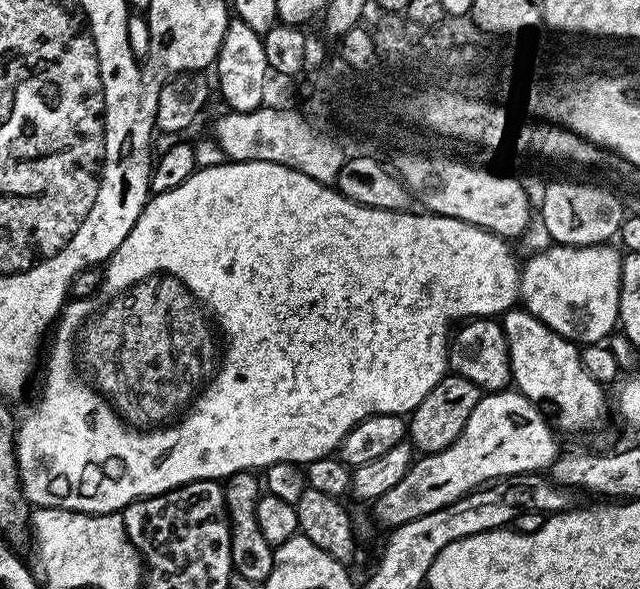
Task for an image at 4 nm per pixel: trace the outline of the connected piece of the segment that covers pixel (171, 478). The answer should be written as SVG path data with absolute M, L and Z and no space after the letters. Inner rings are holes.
M225 161L215 165L215 167L200 167L194 170L188 177L188 181L184 181L180 185L176 185L176 189L165 191L159 195L147 199L146 207L140 213L140 217L136 221L136 225L132 225L132 229L128 233L128 237L124 237L124 241L115 249L113 255L110 256L104 267L104 285L99 287L97 292L89 297L78 297L73 301L67 302L60 318L57 320L56 326L53 328L52 336L54 340L50 343L50 352L45 352L44 363L46 359L46 376L43 377L42 396L38 399L38 407L34 407L26 416L23 417L22 423L16 427L16 450L18 453L18 478L22 481L22 494L26 497L26 502L39 507L63 507L69 511L79 511L80 513L88 513L89 515L112 515L120 513L130 503L135 503L138 499L146 499L150 495L159 495L165 491L171 491L177 487L183 487L186 483L194 483L198 479L217 479L225 481L231 475L240 473L241 471L254 471L255 469L265 469L268 465L272 465L276 461L292 461L308 465L317 459L325 459L333 456L338 448L342 445L344 438L353 427L360 425L360 421L364 421L369 415L401 415L409 416L410 412L415 411L420 405L420 401L424 401L424 397L428 397L428 393L432 393L432 389L440 382L442 376L447 374L447 350L448 340L452 335L453 323L461 324L463 321L469 320L471 317L498 317L503 313L511 310L515 306L514 303L518 299L518 294L522 291L521 306L533 313L544 325L548 325L548 329L552 329L556 333L560 333L566 339L579 345L587 343L603 342L619 326L618 306L620 305L620 293L622 292L622 261L623 256L617 255L613 251L613 246L599 245L596 247L563 247L561 245L550 245L547 251L542 251L539 255L534 255L526 263L526 268L521 271L518 268L518 259L510 252L511 244L507 240L500 238L499 235L493 235L491 231L486 231L483 227L477 227L471 223L465 223L459 219L452 217L444 217L443 215L431 215L429 213L421 213L422 215L414 215L413 210L409 211L385 211L384 209L372 209L365 207L359 203L354 203L348 197L344 197L333 186L325 183L317 183L312 177L305 176L304 173L296 168L286 167L284 164L274 164L268 161L250 162L233 162ZM146 285L162 285L162 301L158 301L158 289L156 295L148 297L146 295L146 307L144 307L144 299L138 297L140 287Z

